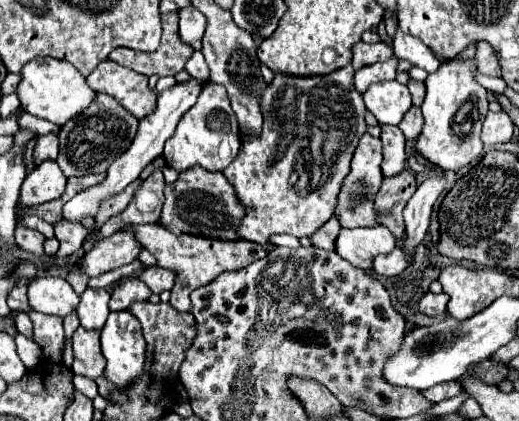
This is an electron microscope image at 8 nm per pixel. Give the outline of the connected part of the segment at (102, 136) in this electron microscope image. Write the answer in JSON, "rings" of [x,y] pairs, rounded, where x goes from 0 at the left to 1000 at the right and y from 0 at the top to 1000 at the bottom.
{"rings":[[[187,223],[183,242],[160,261],[160,271],[145,276],[137,290],[118,299],[114,318],[114,371],[110,390],[118,394],[125,418],[164,418],[175,409],[202,409],[210,390],[252,347],[264,318],[264,285],[225,247],[218,228]]]}

